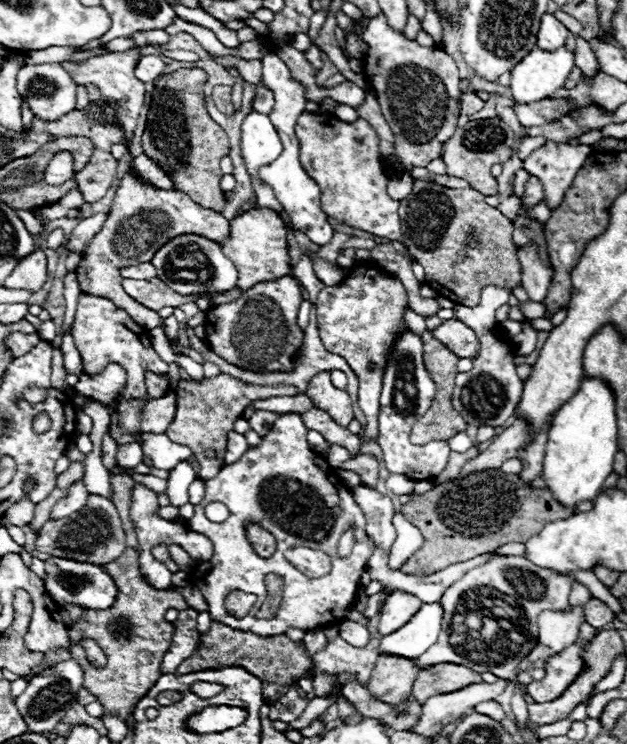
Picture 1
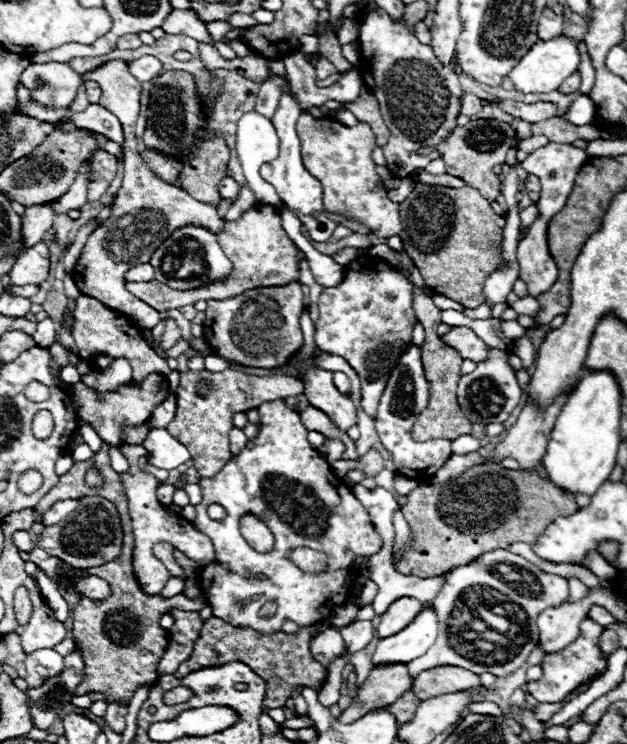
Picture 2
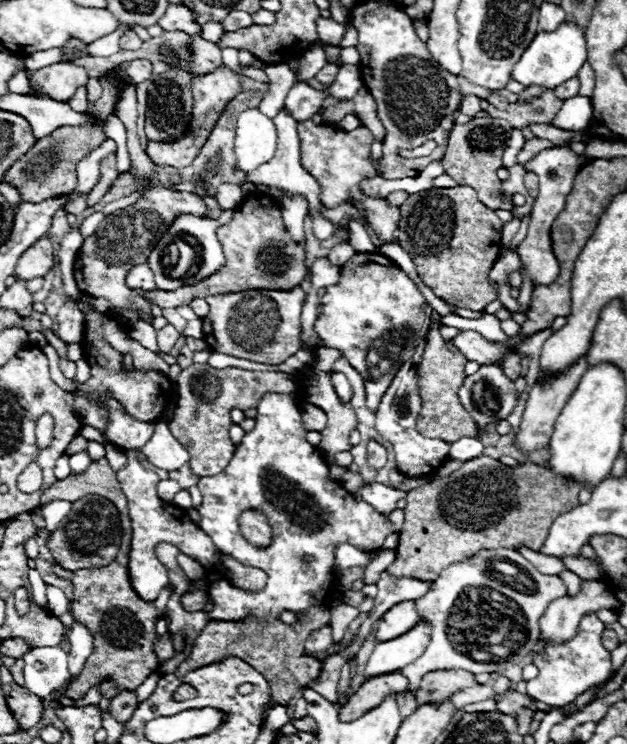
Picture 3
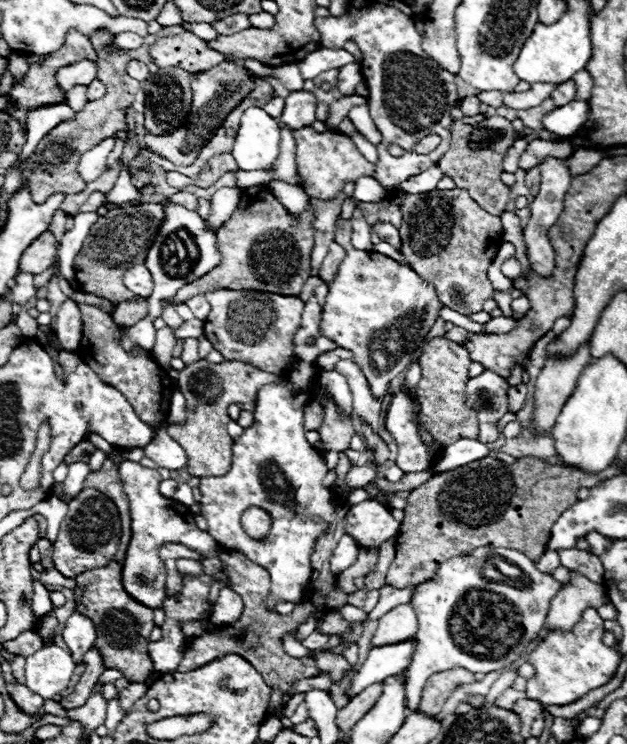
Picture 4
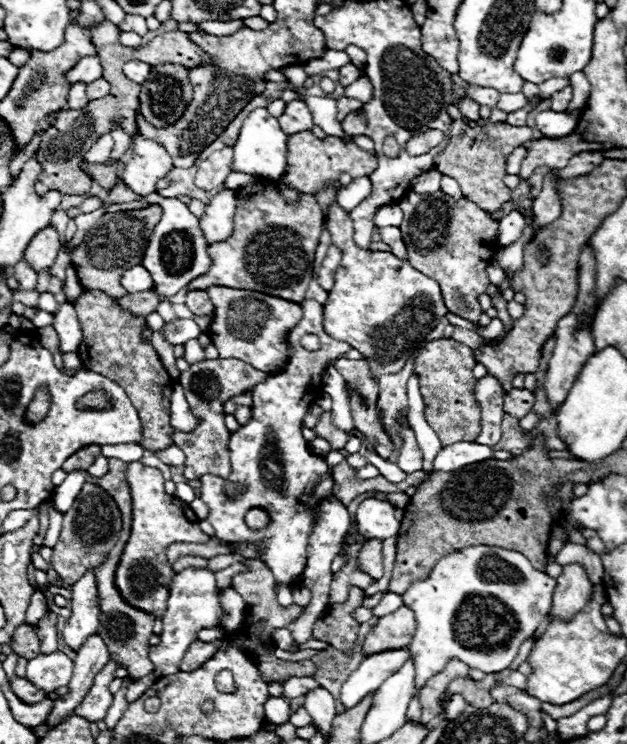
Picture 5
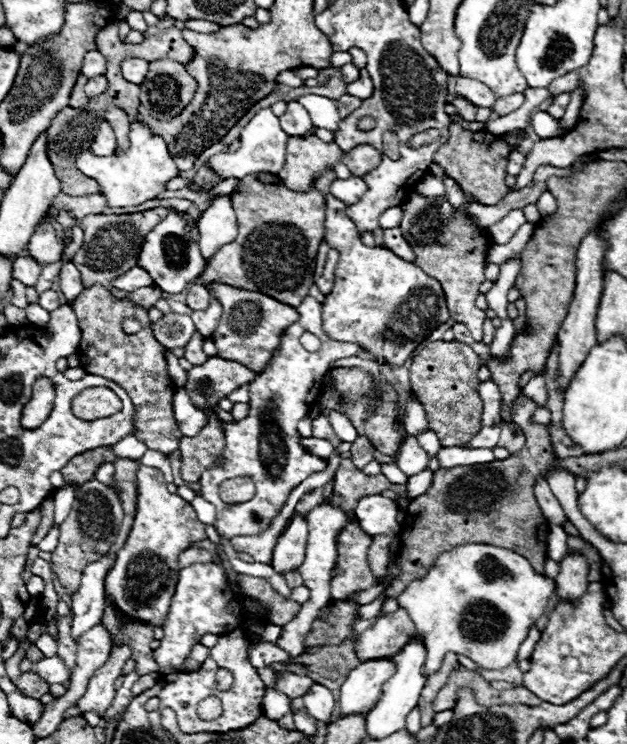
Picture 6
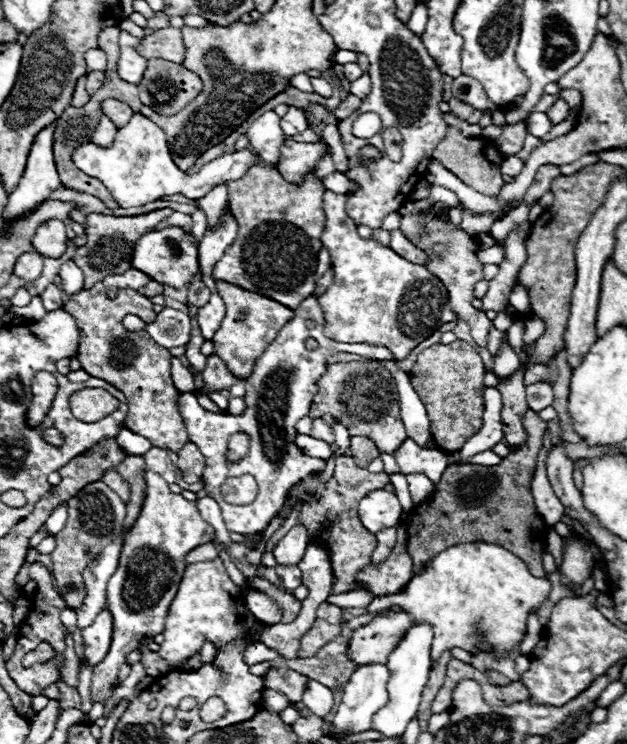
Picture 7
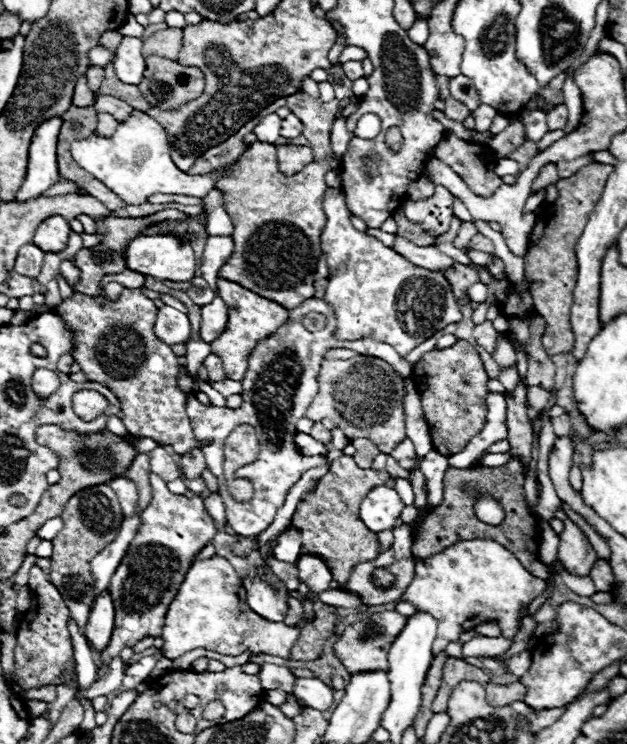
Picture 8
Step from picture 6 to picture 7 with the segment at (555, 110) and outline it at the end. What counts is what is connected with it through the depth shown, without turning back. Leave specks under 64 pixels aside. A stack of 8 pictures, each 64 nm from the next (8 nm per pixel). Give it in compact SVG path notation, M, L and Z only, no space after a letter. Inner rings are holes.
M560 98L546 114L550 116L550 120L554 120L554 124L560 124L560 122L566 120L566 116L568 116L568 104Z

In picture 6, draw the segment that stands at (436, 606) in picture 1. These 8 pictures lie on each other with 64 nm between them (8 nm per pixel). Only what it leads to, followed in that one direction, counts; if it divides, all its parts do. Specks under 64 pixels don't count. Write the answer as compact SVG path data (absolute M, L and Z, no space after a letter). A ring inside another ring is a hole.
M368 660L354 668L340 690L340 718L348 714L368 714L382 694L382 684L394 674L394 664L384 660Z

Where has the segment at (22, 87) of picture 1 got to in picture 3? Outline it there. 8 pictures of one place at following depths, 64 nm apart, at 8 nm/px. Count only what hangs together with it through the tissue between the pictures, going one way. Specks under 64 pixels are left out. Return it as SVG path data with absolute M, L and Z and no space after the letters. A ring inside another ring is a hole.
M58 62L46 68L28 72L28 78L34 84L38 84L48 98L56 102L66 102L76 88L86 86L90 80L90 76L82 66L76 66L70 62Z

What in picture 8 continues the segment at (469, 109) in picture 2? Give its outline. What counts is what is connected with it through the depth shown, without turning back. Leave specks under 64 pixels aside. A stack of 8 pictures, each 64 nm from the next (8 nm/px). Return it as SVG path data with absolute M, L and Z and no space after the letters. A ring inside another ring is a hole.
M446 98L446 100L444 100L444 104L446 104L444 114L446 114L448 118L456 120L456 122L462 122L462 120L470 114L470 110L468 110L462 102L458 102L458 100L454 100L454 98Z

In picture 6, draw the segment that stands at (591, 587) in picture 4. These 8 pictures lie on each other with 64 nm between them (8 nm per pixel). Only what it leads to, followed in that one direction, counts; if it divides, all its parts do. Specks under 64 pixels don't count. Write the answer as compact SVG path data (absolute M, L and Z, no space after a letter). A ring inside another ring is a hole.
M568 554L560 562L560 574L554 578L560 602L574 602L586 592L588 572L590 564L582 554Z

